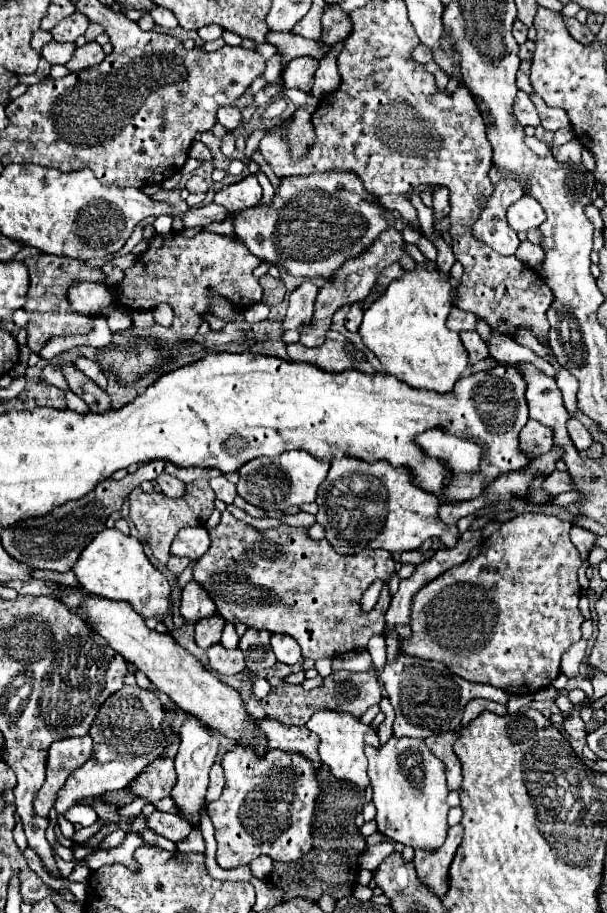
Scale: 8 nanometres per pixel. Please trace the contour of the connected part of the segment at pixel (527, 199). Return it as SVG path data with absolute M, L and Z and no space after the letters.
M531 195L521 197L513 207L509 207L509 225L521 233L521 231L529 231L533 227L539 227L545 221L545 211L541 209L539 201Z

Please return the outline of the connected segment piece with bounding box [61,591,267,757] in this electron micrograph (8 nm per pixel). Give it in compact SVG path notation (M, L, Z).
M79 591L65 593L61 601L69 609L73 609L73 605L81 605L81 609L85 609L87 617L93 621L93 629L103 639L107 639L107 643L119 655L123 655L127 661L139 667L139 671L143 671L149 677L149 681L157 687L157 691L165 693L177 705L177 709L197 717L209 729L219 731L219 735L235 739L237 745L249 747L259 757L267 753L265 733L261 733L261 729L253 725L255 719L243 707L239 693L233 687L221 683L189 651L185 651L169 633L157 633L153 629L147 629L145 619L141 619L139 613L133 613L133 609L125 605L125 601L89 597Z

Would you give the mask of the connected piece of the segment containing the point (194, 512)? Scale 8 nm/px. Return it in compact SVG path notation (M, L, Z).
M199 479L199 481L191 481L185 485L185 495L179 499L171 499L165 493L145 493L139 487L131 491L129 495L129 507L131 507L131 521L135 523L139 535L151 545L153 555L165 565L169 559L169 545L173 541L173 537L179 533L179 529L183 527L199 527L205 525L207 519L213 513L213 501L215 501L215 493L213 489L209 489L209 481L207 479Z

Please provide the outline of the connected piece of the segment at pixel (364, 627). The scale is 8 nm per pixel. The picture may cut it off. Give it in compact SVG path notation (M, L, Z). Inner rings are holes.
M229 511L221 513L221 521L215 529L209 529L211 547L197 561L193 579L197 579L211 595L217 611L231 623L243 623L249 629L265 629L269 633L285 633L293 637L301 647L303 659L321 659L335 657L341 653L365 649L367 641L373 635L383 633L383 617L389 603L389 577L393 575L393 557L383 549L363 549L359 555L341 557L333 553L333 547L321 539L313 541L307 535L305 527L289 527L281 525L275 529L255 529L239 519L235 519ZM381 579L385 585L381 589L381 597L371 613L363 613L359 607L359 599L363 591L375 581Z

